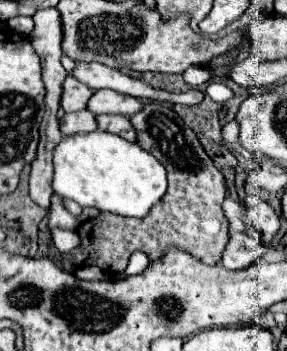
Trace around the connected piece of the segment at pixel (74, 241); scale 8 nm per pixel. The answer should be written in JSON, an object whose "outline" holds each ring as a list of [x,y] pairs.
{"outline":[[[60,228],[52,230],[52,238],[54,238],[54,244],[56,244],[56,248],[60,253],[68,253],[78,248],[81,243],[77,232],[60,230]]]}

